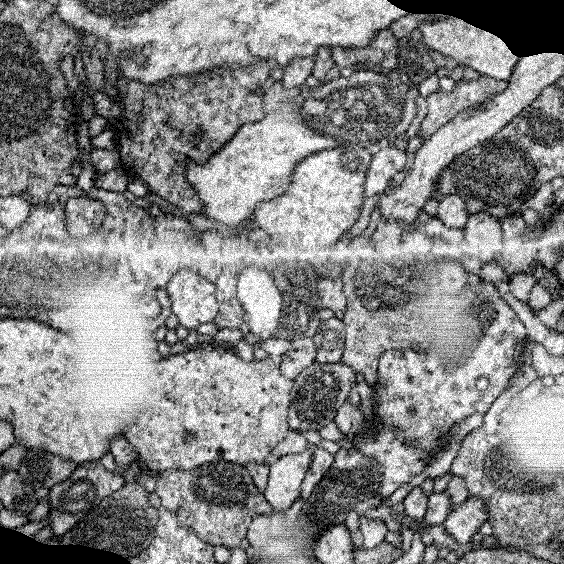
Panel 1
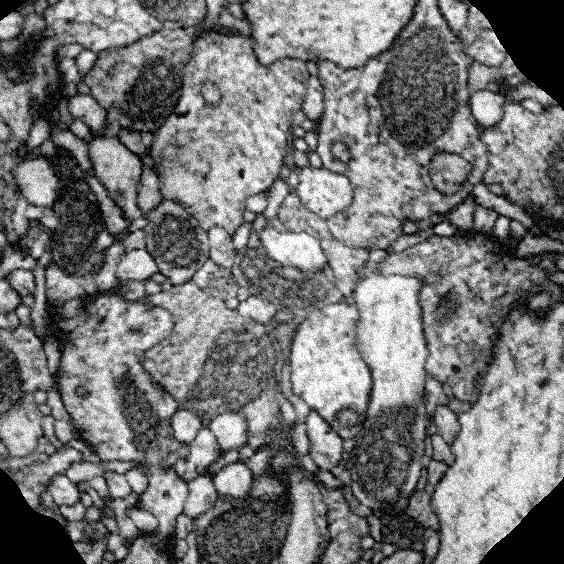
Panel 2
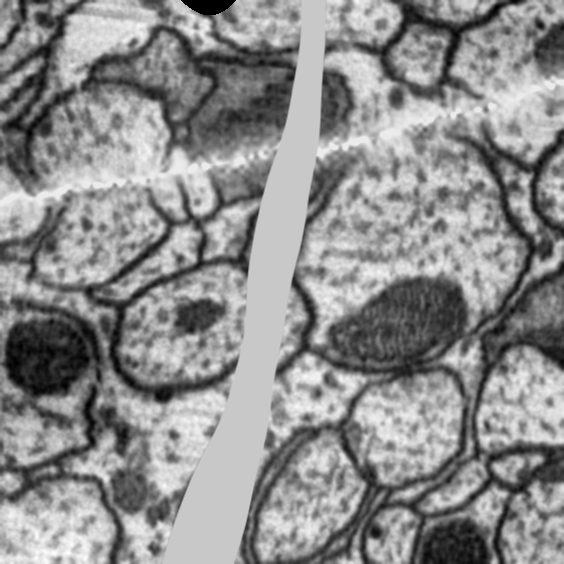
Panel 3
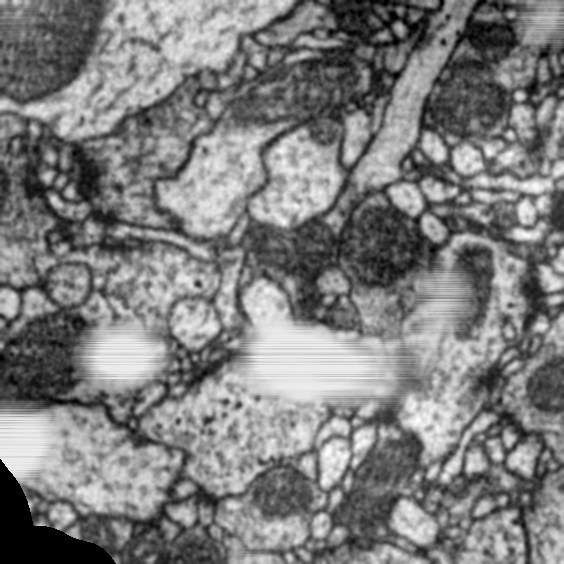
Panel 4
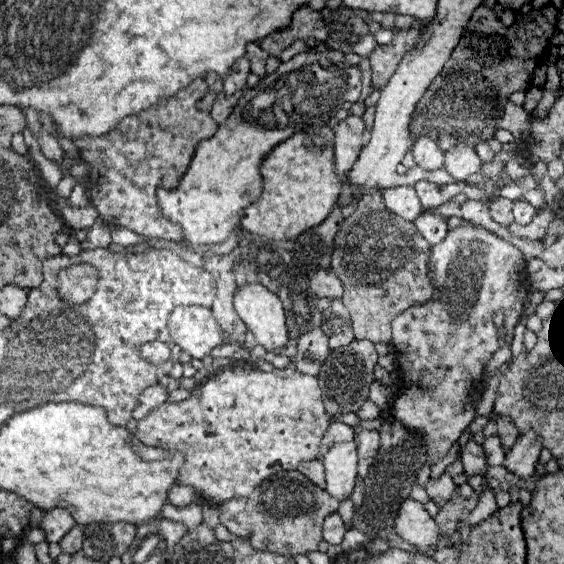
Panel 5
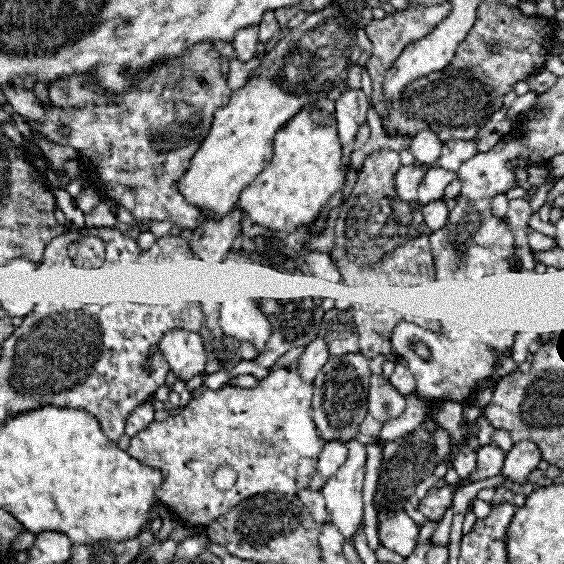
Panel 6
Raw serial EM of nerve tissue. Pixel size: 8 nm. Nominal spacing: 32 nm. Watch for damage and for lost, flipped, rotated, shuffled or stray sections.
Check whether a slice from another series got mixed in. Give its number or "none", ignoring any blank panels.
3

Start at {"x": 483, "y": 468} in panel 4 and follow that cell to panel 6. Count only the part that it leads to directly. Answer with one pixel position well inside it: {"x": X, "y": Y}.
{"x": 465, "y": 464}

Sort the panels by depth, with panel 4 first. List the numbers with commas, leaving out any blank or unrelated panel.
4, 5, 1, 2, 6

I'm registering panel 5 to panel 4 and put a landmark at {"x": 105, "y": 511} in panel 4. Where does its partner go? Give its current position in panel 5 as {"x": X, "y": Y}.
{"x": 104, "y": 517}

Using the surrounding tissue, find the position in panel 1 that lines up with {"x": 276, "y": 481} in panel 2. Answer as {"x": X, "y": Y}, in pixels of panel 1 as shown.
{"x": 434, "y": 183}

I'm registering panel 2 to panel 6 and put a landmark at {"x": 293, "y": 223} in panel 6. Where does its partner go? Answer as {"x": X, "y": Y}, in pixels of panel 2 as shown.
{"x": 303, "y": 323}

